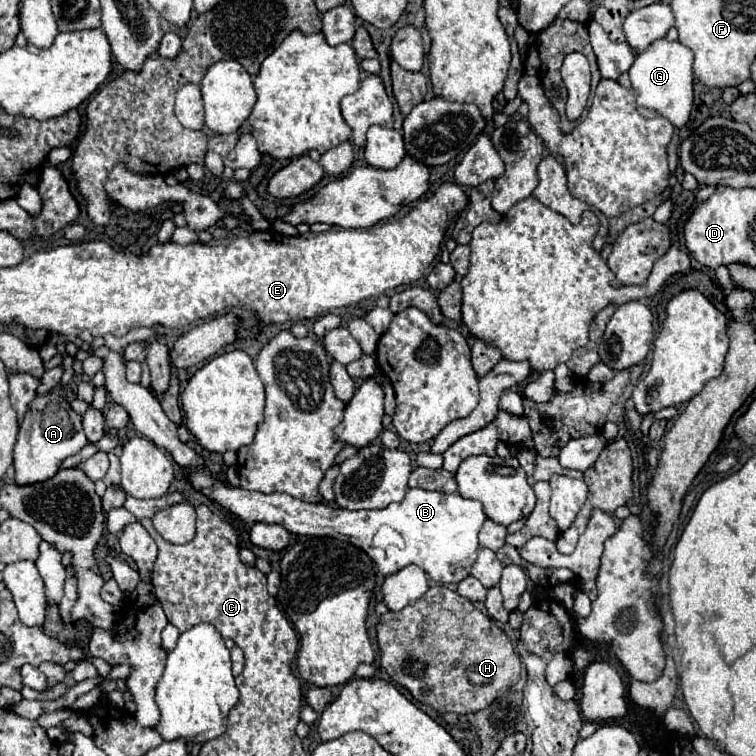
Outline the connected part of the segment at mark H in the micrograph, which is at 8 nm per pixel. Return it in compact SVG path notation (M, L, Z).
M431 586L417 604L399 612L387 612L377 622L377 644L381 666L389 678L407 688L411 696L423 704L431 704L437 712L473 714L487 708L493 700L505 696L521 676L521 660L509 636L495 626L491 618L481 614L467 598L445 586Z

